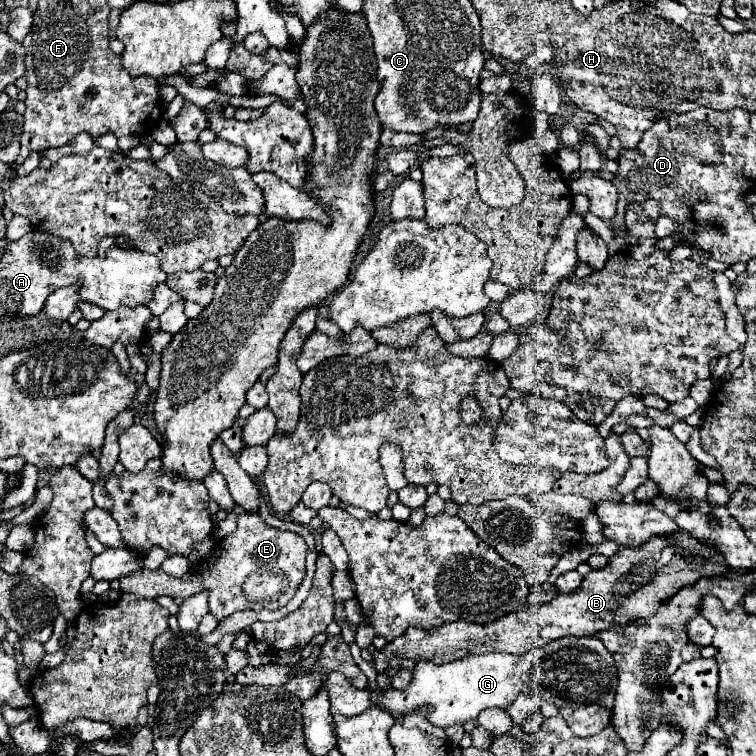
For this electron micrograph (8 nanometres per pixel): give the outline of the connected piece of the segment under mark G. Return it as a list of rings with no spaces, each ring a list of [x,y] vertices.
[[[584,636],[584,638],[558,638],[548,642],[542,648],[528,650],[524,654],[504,654],[504,652],[488,652],[488,654],[468,654],[460,660],[448,664],[432,664],[432,662],[416,662],[414,678],[406,690],[386,690],[382,694],[372,692],[372,702],[380,708],[386,708],[396,720],[404,718],[408,712],[414,712],[422,706],[432,706],[432,724],[448,728],[452,724],[464,724],[466,720],[478,718],[478,714],[486,708],[508,708],[518,694],[532,694],[540,700],[556,704],[560,716],[566,720],[568,728],[576,736],[594,736],[602,732],[610,724],[612,704],[616,696],[616,666],[612,654],[604,648],[598,636]]]

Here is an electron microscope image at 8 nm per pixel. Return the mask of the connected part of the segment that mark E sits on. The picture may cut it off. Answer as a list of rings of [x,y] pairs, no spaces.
[[[246,512],[238,518],[238,528],[216,544],[210,558],[206,558],[202,564],[188,570],[182,578],[174,578],[174,576],[166,574],[162,568],[158,568],[158,570],[140,568],[140,572],[134,572],[132,576],[120,578],[120,590],[130,592],[130,594],[138,594],[144,598],[158,598],[158,596],[188,598],[188,596],[194,596],[202,590],[208,590],[210,592],[210,614],[214,614],[216,620],[222,622],[238,610],[260,612],[260,610],[278,610],[278,608],[286,606],[306,576],[304,562],[306,562],[306,542],[300,534],[282,532],[278,528],[272,528],[262,520],[262,516],[258,512]]]

